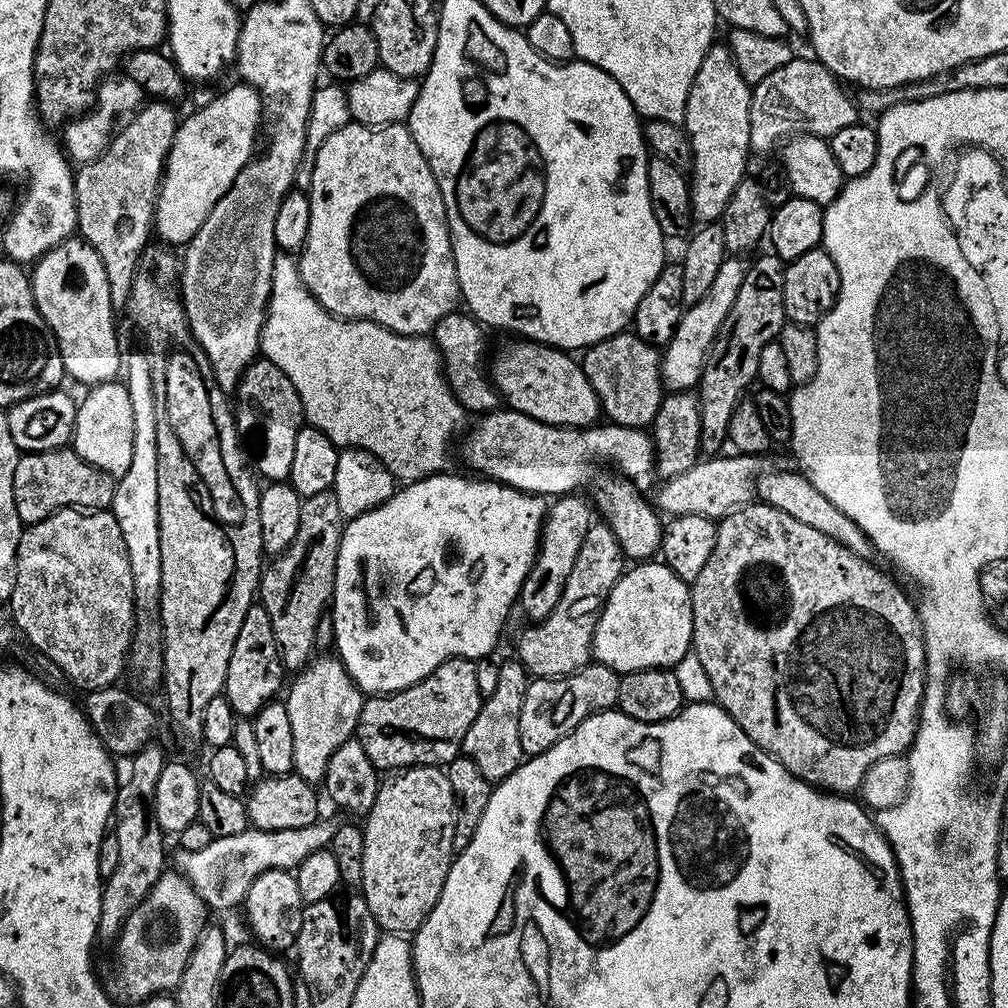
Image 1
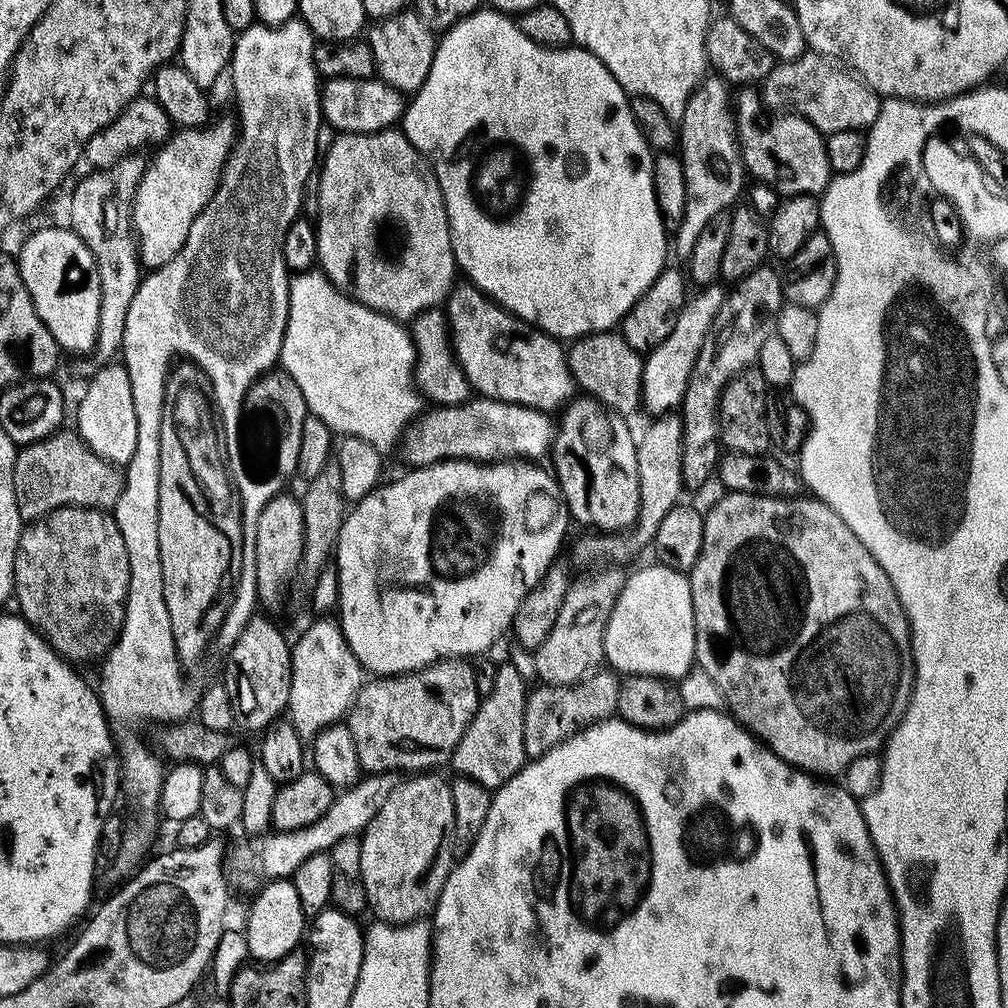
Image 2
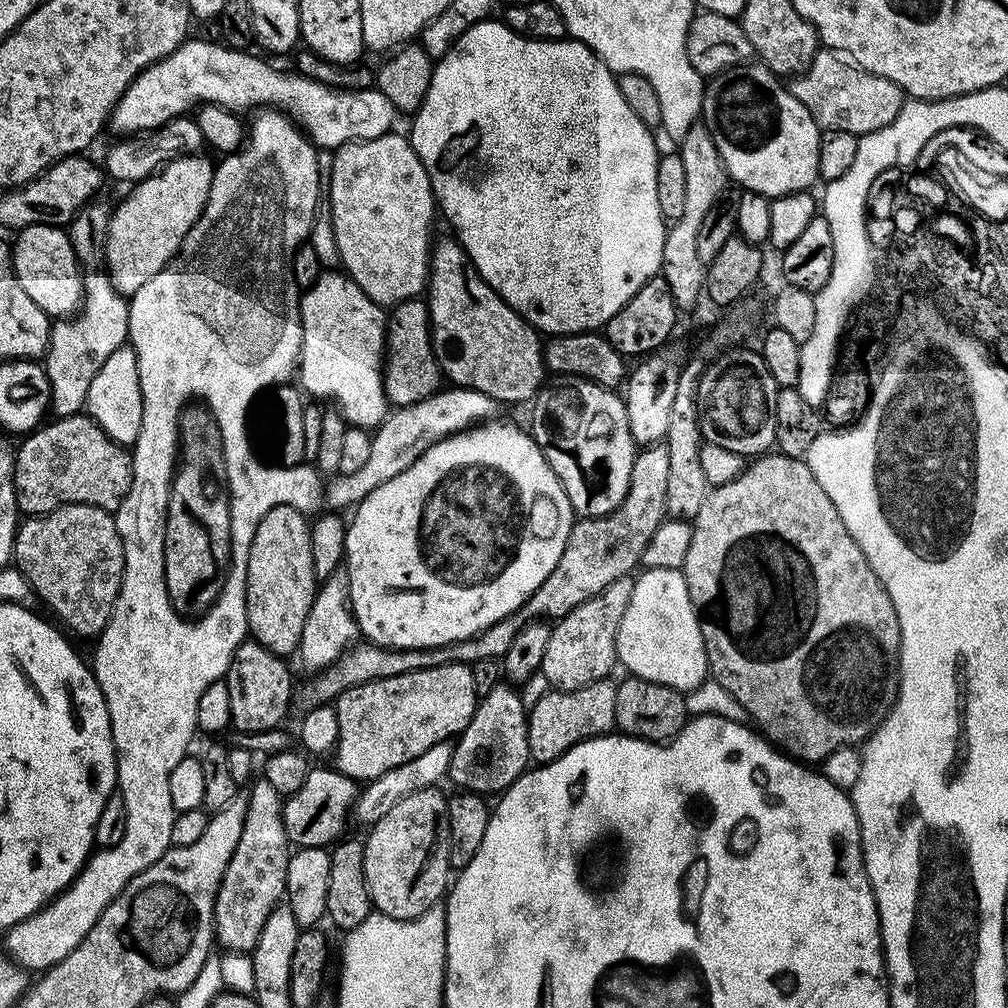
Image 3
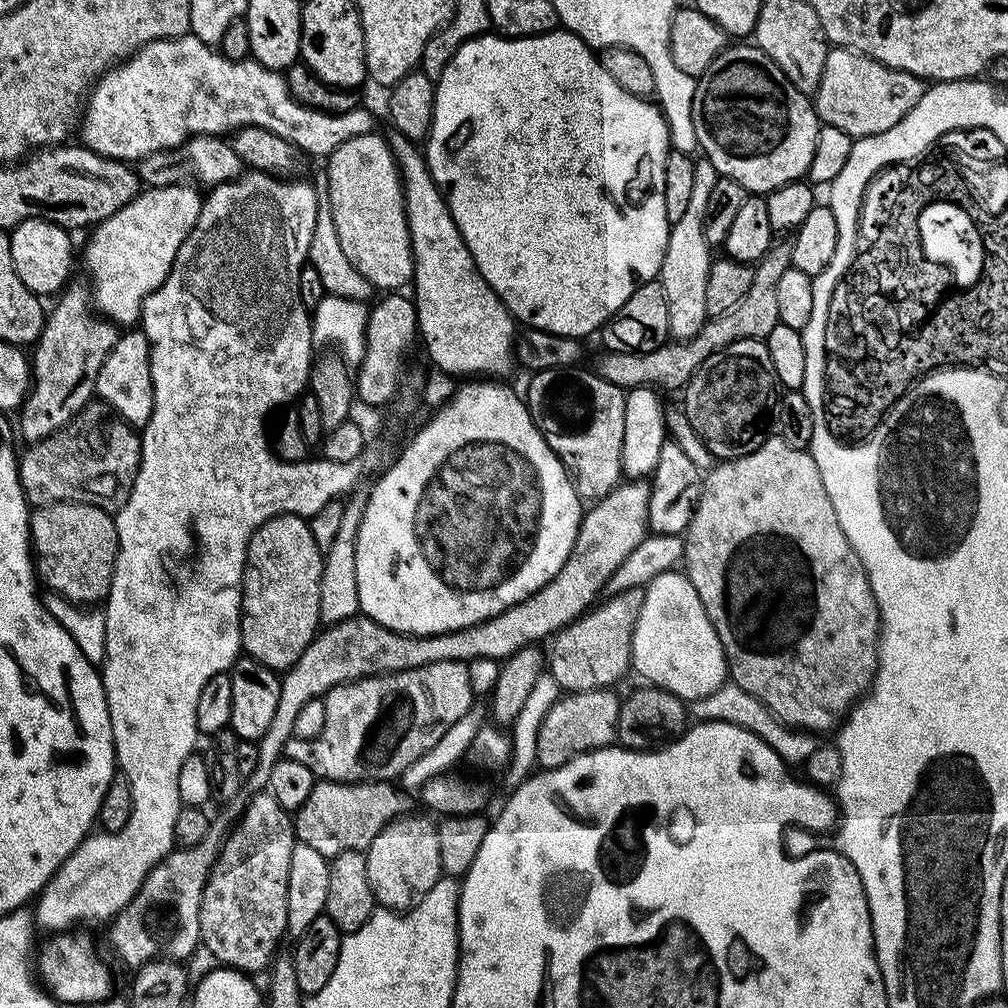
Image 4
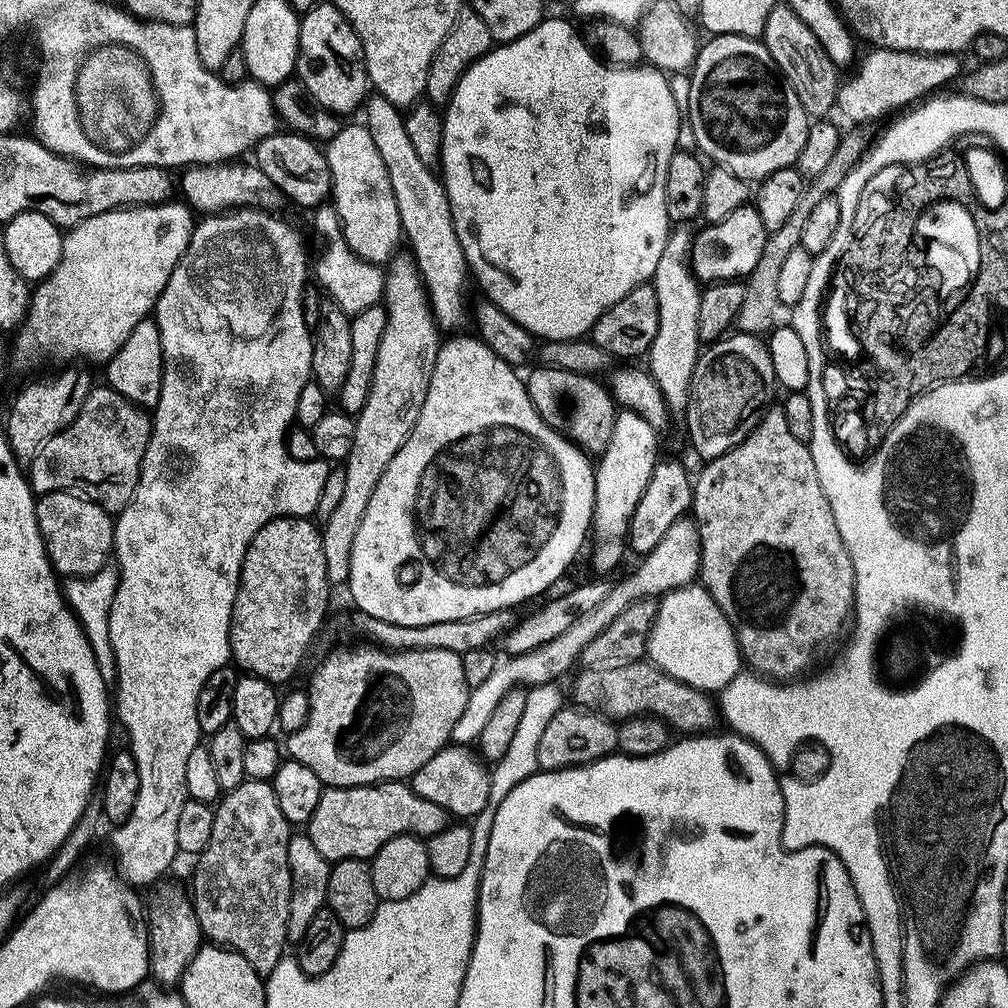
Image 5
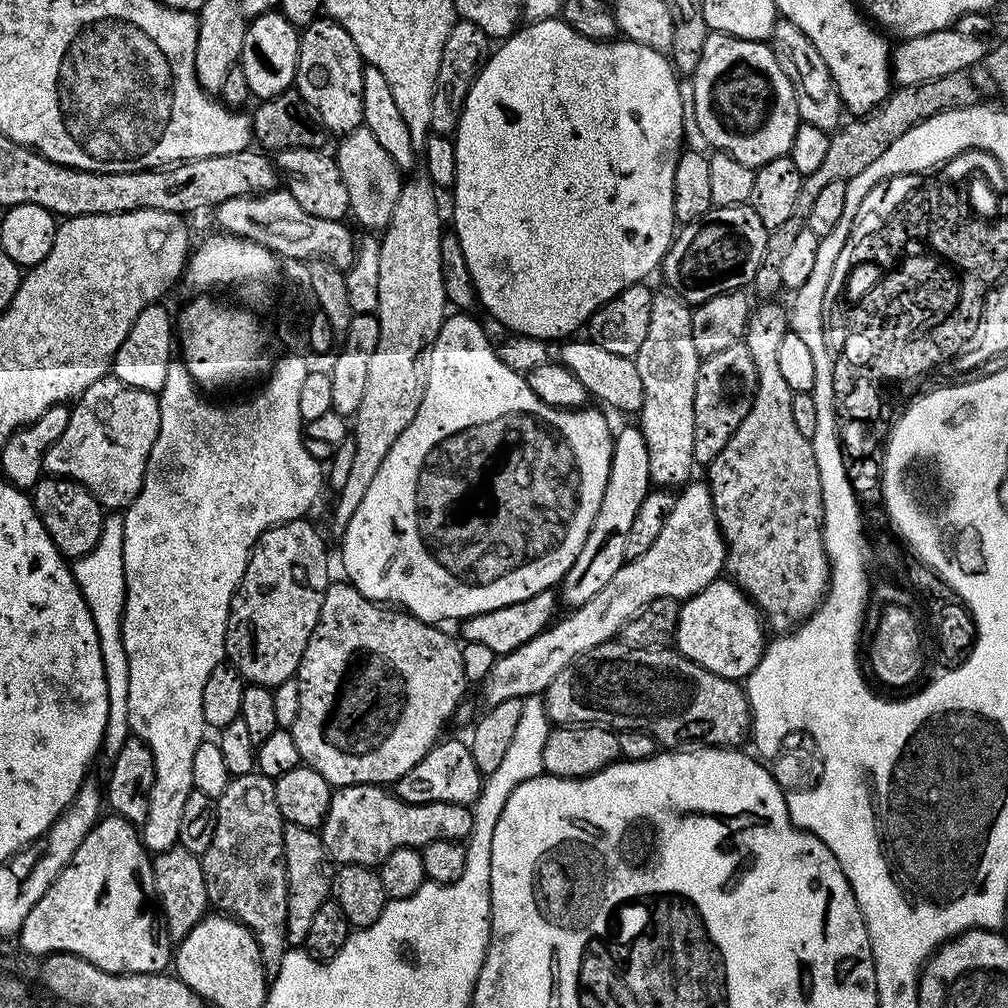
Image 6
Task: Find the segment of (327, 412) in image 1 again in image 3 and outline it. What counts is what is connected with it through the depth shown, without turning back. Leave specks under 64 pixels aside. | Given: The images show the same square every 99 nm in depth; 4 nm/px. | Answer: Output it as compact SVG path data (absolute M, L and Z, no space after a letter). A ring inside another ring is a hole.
M324 270L309 288L303 289L300 321L299 387L317 401L333 400L335 411L349 425L369 430L379 428L390 411L384 392L385 309L375 304L343 271Z

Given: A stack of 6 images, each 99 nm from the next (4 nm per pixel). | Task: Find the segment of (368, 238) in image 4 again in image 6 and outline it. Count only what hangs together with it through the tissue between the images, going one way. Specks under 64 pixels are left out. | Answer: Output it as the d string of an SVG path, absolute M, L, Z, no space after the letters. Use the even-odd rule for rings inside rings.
M363 126L347 133L344 140L334 149L336 165L342 170L342 182L346 182L346 191L350 194L351 219L356 219L364 230L383 230L388 227L390 214L394 214L394 202L398 202L398 194L402 183L401 169L382 150L382 145Z

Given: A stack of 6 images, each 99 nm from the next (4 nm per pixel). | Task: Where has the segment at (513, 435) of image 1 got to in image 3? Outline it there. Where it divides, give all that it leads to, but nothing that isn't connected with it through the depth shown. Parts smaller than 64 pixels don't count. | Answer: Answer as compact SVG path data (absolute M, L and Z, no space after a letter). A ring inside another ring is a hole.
M448 386L448 389L433 392L430 398L422 402L414 402L405 408L389 411L380 427L375 429L370 446L370 458L362 466L362 470L354 470L354 474L337 475L329 479L328 504L329 509L351 509L360 504L382 482L390 482L390 478L398 478L406 466L414 466L414 462L423 452L430 452L440 440L465 432L467 428L477 427L495 417L498 409L497 401L491 400L473 388Z

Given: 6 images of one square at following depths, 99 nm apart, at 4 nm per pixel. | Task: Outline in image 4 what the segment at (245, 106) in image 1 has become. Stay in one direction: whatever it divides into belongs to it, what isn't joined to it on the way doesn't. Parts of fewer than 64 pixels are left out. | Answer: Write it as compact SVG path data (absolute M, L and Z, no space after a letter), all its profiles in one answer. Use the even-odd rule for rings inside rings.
M184 182L165 188L148 188L141 191L140 195L135 196L126 206L122 206L122 210L118 210L91 229L92 241L84 248L84 268L89 272L87 275L91 280L95 311L104 319L111 320L117 326L132 326L139 321L145 298L154 294L158 286L162 286L162 282L166 282L182 242L186 242L188 235L196 229L202 196L195 191L199 192Z

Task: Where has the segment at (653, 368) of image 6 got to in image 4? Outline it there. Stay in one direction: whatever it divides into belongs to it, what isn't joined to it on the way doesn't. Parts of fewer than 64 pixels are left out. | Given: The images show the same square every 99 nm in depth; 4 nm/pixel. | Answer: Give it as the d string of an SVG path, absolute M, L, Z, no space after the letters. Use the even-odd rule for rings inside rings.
M696 160L694 186L688 209L684 211L683 217L668 229L666 254L662 258L658 279L662 290L666 290L666 306L670 306L670 336L676 342L696 336L698 330L702 330L705 320L709 319L706 310L706 278L710 278L714 253L702 234L702 218L706 214L706 201L710 199L710 190L714 190L717 179L714 166L709 160Z

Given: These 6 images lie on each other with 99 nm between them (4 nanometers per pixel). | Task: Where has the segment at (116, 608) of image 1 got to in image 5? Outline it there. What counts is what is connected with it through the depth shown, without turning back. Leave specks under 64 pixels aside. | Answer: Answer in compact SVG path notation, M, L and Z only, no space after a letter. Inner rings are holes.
M73 491L51 492L37 499L36 521L57 577L92 576L109 563L116 543L116 526L113 513L98 506L98 502Z

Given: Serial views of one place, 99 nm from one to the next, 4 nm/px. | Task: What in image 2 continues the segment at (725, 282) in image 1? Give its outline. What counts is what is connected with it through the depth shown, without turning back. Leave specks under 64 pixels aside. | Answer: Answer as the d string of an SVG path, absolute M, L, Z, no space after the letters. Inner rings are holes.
M720 282L705 284L699 290L693 291L682 306L682 314L678 314L678 322L673 332L667 336L666 342L662 342L662 346L658 346L653 352L647 353L640 395L643 411L652 412L648 414L657 417L675 413L679 409L686 394L686 386L690 382L690 374L694 370L694 362L698 358L698 350L702 350L706 334L714 318L718 318L718 310L722 310L725 295L725 285Z

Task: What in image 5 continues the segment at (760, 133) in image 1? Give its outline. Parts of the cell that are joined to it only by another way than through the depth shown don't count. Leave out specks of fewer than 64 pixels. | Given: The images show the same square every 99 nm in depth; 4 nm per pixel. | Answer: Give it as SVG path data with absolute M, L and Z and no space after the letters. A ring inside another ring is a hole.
M872 48L865 54L864 61L862 60L863 56L855 65L856 73L848 81L844 80L836 91L835 111L841 112L852 123L849 124L852 126L872 124L875 120L882 119L883 116L891 117L909 106L947 89L944 87L956 75L958 75L957 77L961 75L961 57L947 52L932 55L926 52Z

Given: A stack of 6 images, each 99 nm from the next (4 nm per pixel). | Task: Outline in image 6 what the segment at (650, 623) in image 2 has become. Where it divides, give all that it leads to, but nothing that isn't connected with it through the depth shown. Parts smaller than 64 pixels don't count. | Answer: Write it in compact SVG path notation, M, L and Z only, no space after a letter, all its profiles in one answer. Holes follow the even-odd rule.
M718 578L680 604L674 648L687 660L727 680L743 681L758 666L766 647L766 624L755 604L731 579Z

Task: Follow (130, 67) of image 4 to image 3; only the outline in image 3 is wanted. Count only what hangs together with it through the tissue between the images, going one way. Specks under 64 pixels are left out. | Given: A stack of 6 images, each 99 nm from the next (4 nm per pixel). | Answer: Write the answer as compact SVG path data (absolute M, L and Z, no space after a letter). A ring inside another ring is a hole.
M189 38L178 46L178 50L174 50L166 58L159 60L157 64L152 64L140 72L136 81L122 94L122 98L116 104L116 109L112 111L110 128L120 132L116 134L151 133L152 129L161 128L175 116L191 113L199 105L222 104L229 110L256 107L259 109L261 106L279 110L296 121L304 135L316 145L317 149L335 150L355 140L373 140L393 131L392 123L398 119L397 110L390 102L390 98L386 98L386 94L382 94L375 86L361 92L345 88L331 88L322 82L314 82L309 76L299 74L287 76L286 73L271 68L266 61L251 56L253 54L251 51L230 48L220 42L215 43Z

